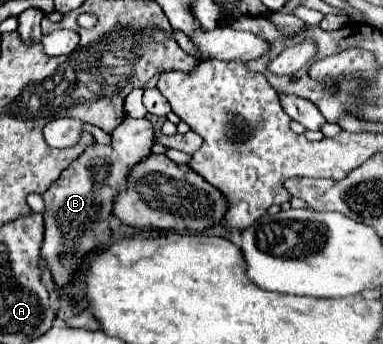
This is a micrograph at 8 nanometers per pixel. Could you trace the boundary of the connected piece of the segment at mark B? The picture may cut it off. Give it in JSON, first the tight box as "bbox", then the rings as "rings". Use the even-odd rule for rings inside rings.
{"bbox":[42,118,154,288],"rings":[[[124,118],[114,132],[110,134],[110,144],[98,144],[92,142],[82,156],[76,158],[76,162],[70,164],[68,170],[60,174],[60,178],[42,194],[46,210],[44,210],[44,244],[42,244],[42,258],[48,264],[48,270],[54,276],[54,282],[58,288],[66,288],[74,276],[74,268],[78,268],[80,260],[94,248],[104,248],[110,244],[110,228],[108,228],[108,216],[112,214],[112,200],[124,190],[126,176],[134,164],[138,164],[142,158],[150,154],[150,148],[154,144],[154,128],[150,120],[134,120]]]}

